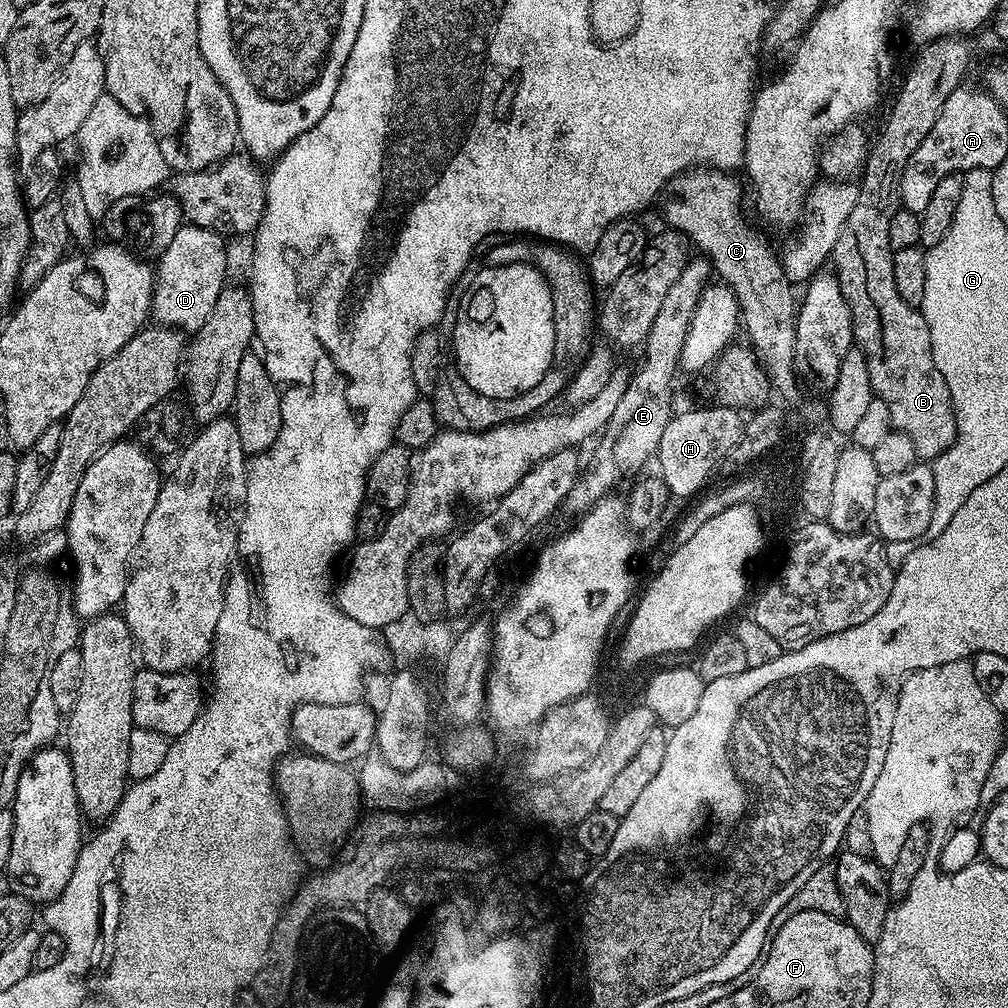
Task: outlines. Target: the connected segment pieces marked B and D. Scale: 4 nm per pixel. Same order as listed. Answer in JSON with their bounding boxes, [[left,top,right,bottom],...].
[[852,304,956,462],[151,223,228,333]]

